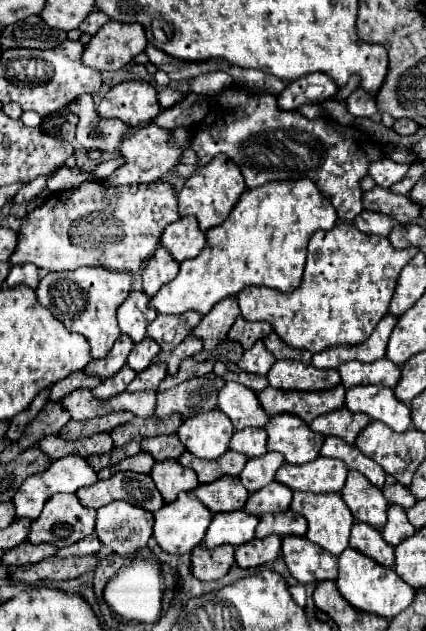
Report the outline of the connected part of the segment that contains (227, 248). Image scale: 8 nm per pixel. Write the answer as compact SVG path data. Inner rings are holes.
M270 182L260 190L246 190L226 222L206 232L206 250L192 260L184 260L178 276L150 298L148 306L160 314L196 310L206 316L218 300L238 296L248 286L292 292L302 280L310 236L316 230L332 230L334 224L336 210L328 206L328 198L316 190L314 182Z

